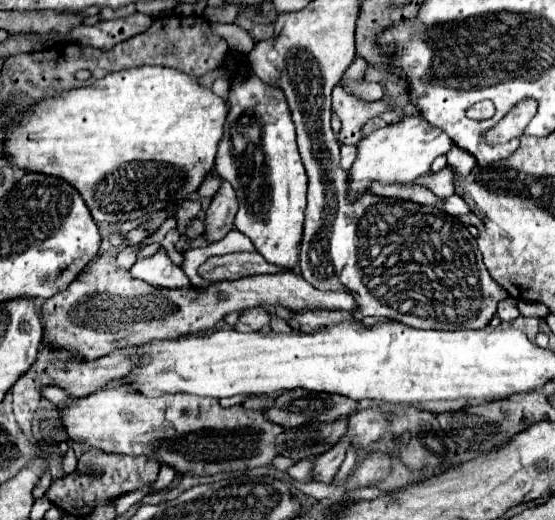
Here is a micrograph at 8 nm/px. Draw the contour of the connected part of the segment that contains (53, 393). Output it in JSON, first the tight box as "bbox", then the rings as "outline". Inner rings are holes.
{"bbox":[41,386,70,406],"outline":[[[56,386],[42,387],[41,394],[57,406],[65,403],[70,398],[69,394]]]}

